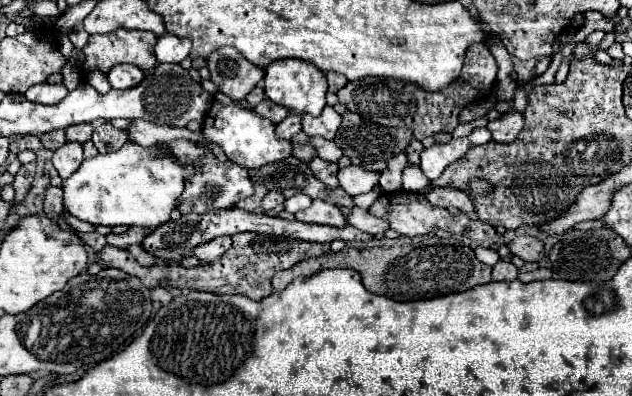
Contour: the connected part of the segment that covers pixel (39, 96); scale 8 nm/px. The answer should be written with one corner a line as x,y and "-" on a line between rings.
38,83
24,93
28,101
46,103
46,105
54,105
62,101
66,95
68,95
68,89
64,85
50,85
50,83

